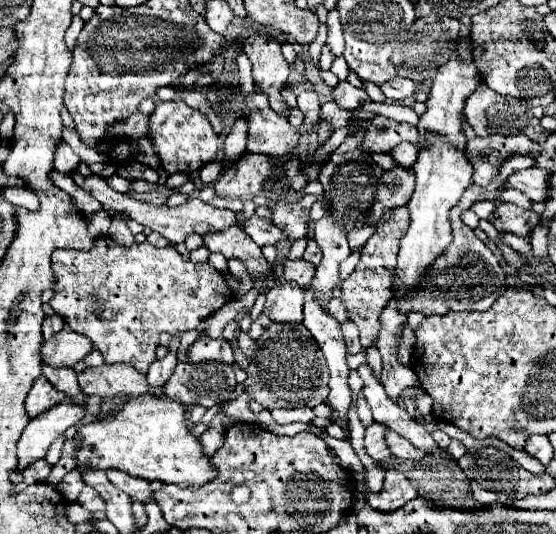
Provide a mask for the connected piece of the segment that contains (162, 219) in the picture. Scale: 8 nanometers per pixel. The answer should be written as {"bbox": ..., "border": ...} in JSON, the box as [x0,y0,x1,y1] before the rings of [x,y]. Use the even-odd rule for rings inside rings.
{"bbox":[71,171,235,243],"border":[[[75,171],[71,177],[75,179],[77,185],[81,185],[85,191],[89,191],[101,205],[105,205],[105,207],[109,205],[111,209],[125,213],[125,215],[131,217],[133,221],[137,221],[137,223],[141,223],[141,225],[145,225],[145,227],[151,227],[153,231],[161,233],[163,237],[167,237],[167,239],[173,241],[173,243],[183,243],[189,233],[209,235],[209,233],[225,231],[225,229],[229,229],[231,225],[235,225],[235,213],[233,213],[233,211],[229,211],[229,209],[215,209],[215,207],[211,207],[209,203],[203,203],[203,201],[197,199],[197,197],[189,197],[189,201],[183,203],[183,205],[179,205],[179,207],[167,207],[167,205],[159,205],[159,207],[157,207],[157,205],[141,203],[141,201],[131,199],[131,197],[123,197],[123,193],[113,191],[113,189],[105,183],[105,179],[99,177],[99,175],[91,175],[91,177],[83,179],[83,177]]]}

